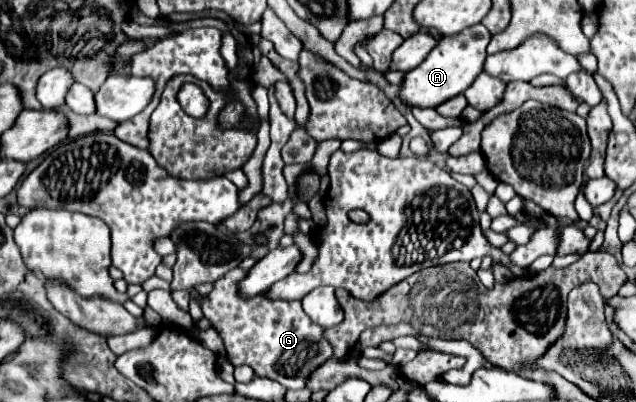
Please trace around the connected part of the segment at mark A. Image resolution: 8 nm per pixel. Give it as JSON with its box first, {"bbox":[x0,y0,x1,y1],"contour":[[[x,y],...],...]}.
{"bbox":[400,25,490,107],"contour":[[[472,25],[454,37],[442,37],[442,41],[430,51],[430,55],[412,71],[406,73],[400,97],[410,107],[438,107],[440,103],[464,93],[474,79],[484,71],[486,47],[490,43],[490,31],[484,25]]]}

